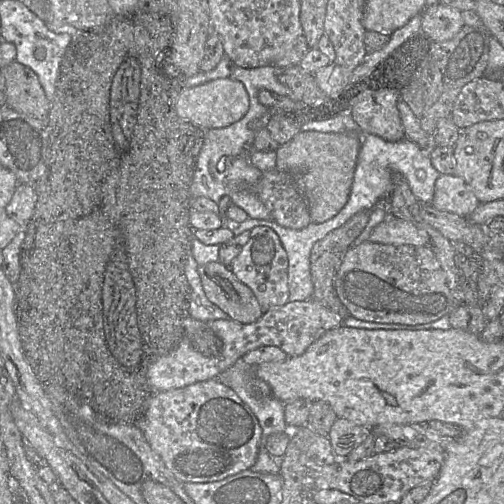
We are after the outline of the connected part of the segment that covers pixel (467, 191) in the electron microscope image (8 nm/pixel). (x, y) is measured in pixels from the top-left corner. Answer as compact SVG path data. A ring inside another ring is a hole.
M441 174L436 180L431 202L435 209L467 217L479 204L476 195L460 176Z

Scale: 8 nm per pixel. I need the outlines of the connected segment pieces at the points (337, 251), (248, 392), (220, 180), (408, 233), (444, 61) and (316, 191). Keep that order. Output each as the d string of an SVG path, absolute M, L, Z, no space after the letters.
M364 210L354 215L343 226L328 233L324 238L317 241L310 255L311 277L314 285L311 299L321 303L331 311L339 314L344 320L348 317L344 305L339 300L333 286L334 277L339 269L346 251L354 244L354 241L362 233L370 219L370 210Z
M240 358L217 378L247 404L257 417L262 432L271 435L292 430L293 433L296 427L288 427L285 421L286 403L273 395L270 386L256 375L254 366L257 365L249 365Z
M242 118L224 128L205 129L204 142L190 185L190 196L203 196L218 204L223 196L228 195L231 203L245 211L250 218L273 220L270 211L257 194L257 186L263 172L249 161L250 147L261 127L264 127L263 122L247 122L246 118Z
M388 217L376 225L368 241L393 245L429 245L428 233L409 220Z
M465 24L453 38L432 42L427 56L417 65L408 83L401 89L400 99L409 105L428 135L434 134L440 120L451 116L463 86L485 76L491 38L491 33L484 25Z
M299 132L276 150L275 169L289 173L306 199L312 223L323 223L340 212L349 199L361 147L359 134Z

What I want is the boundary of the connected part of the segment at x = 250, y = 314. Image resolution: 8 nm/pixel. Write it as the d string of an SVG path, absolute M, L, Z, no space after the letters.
M210 262L198 265L197 271L208 300L231 320L249 324L263 315L252 290L239 281L229 267L220 262Z

